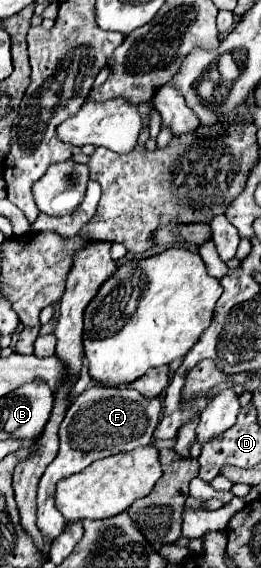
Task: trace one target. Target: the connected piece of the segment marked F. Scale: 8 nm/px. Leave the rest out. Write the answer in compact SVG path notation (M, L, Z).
M87 387L67 409L67 415L59 427L61 449L53 463L47 467L39 481L37 495L37 529L43 535L43 541L53 541L63 533L65 519L55 507L55 485L59 479L65 479L73 473L83 471L89 463L117 455L123 451L133 451L135 447L149 445L155 427L159 425L161 399L147 399L131 387Z

